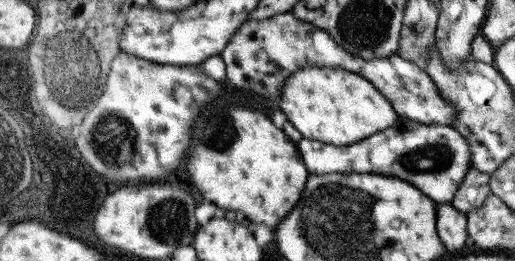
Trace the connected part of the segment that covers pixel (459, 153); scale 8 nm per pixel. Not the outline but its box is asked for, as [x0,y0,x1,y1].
[298,117,471,203]

